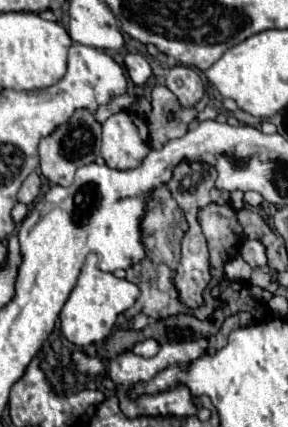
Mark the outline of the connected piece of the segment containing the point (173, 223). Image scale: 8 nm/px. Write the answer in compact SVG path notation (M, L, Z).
M160 185L158 189L154 189L150 199L146 201L140 233L142 233L142 243L146 247L146 257L140 263L132 265L128 269L128 277L126 277L128 281L132 281L140 287L140 295L134 305L134 309L138 313L148 315L150 319L166 319L166 317L178 315L178 313L188 313L188 315L194 315L196 319L208 319L218 307L222 307L220 299L210 297L208 291L204 295L206 305L200 309L188 309L176 297L176 289L172 285L172 271L170 271L170 249L174 249L172 253L178 253L182 233L186 233L186 217L182 213L182 209L178 207L178 203L174 201L174 197L170 195L166 185Z

